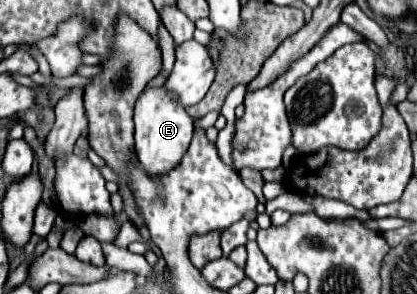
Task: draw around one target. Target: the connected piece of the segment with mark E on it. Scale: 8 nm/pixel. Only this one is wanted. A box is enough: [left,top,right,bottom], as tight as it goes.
[134,87,194,179]

